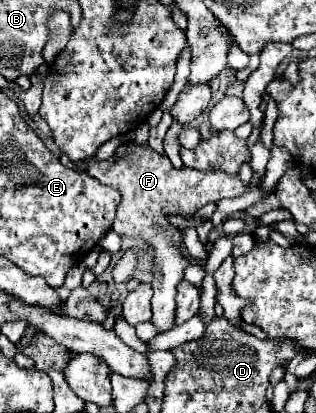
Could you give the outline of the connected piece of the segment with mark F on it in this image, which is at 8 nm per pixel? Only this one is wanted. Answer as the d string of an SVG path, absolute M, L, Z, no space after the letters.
M258 137L250 155L253 176L248 185L242 185L240 177L228 177L222 171L212 171L212 173L200 173L196 169L184 167L184 169L174 169L170 159L164 155L158 155L154 149L132 145L132 143L122 143L116 153L106 159L106 161L94 161L86 159L84 163L88 165L88 175L96 177L102 185L108 185L116 191L120 191L122 201L118 205L118 213L114 219L112 229L120 235L132 235L132 237L142 237L146 239L154 251L156 251L156 261L154 261L154 297L152 297L152 323L156 325L158 333L164 333L174 327L174 295L178 283L184 279L184 269L188 267L188 261L180 253L180 243L182 243L182 231L172 227L170 221L166 219L166 213L172 211L184 219L192 217L198 209L202 209L206 203L224 199L224 197L240 197L252 187L259 185L259 178L264 174L266 165L271 157L271 152Z

